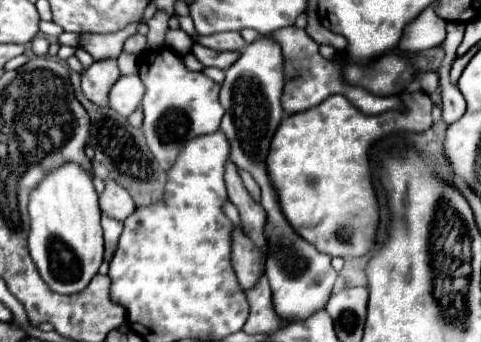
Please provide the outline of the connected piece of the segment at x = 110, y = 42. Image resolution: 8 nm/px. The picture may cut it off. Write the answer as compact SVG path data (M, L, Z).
M133 23L124 28L124 31L112 33L112 35L82 35L80 37L80 47L86 49L94 61L104 61L104 59L118 59L122 53L125 40L136 34L138 25Z

